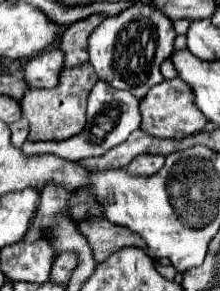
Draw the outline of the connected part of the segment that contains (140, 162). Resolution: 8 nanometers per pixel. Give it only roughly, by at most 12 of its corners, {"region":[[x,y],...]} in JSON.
{"region":[[138,155],[126,167],[130,175],[154,175],[162,155]]}

